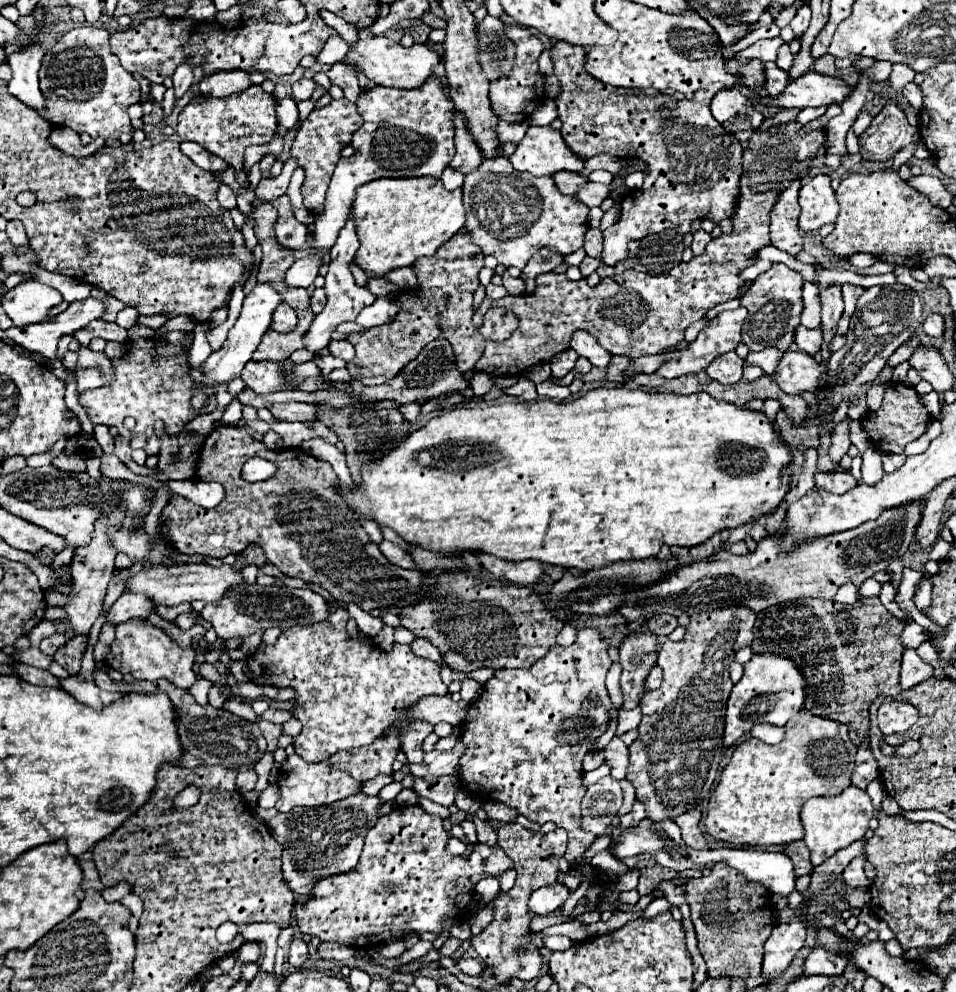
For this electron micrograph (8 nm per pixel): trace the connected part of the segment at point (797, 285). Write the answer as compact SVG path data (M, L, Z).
M775 264L771 270L757 276L757 280L751 284L751 288L741 298L741 306L749 310L749 316L743 326L743 342L749 346L749 350L759 352L765 348L779 348L789 350L795 328L799 326L799 316L803 312L803 276L795 270L789 270L783 264Z

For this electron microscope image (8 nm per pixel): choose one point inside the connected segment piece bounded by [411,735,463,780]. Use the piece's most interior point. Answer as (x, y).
(440, 763)

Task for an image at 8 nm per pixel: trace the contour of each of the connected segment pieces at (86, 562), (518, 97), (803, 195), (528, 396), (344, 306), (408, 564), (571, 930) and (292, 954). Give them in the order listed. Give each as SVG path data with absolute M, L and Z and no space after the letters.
M121 502L111 512L101 514L101 518L97 520L97 528L93 532L93 538L91 538L89 546L81 546L73 554L71 576L73 576L75 596L63 596L63 594L53 594L53 592L51 592L51 596L45 596L49 606L59 606L69 614L71 626L77 634L87 634L91 630L93 622L97 620L97 616L103 608L103 598L105 598L105 592L107 592L107 584L113 578L117 550L113 550L113 546L109 546L109 536L107 536L109 526L121 526Z
M507 24L505 36L511 38L511 42L515 44L515 60L513 60L511 72L497 78L497 82L491 84L491 94L489 94L491 108L505 122L523 122L535 110L535 106L545 98L545 92L543 92L545 76L539 72L539 66L537 66L537 60L545 50L545 46L529 28L521 28L517 24Z
M819 174L805 182L805 186L799 190L799 204L799 228L803 232L819 230L821 226L837 220L839 204L835 200L831 178L827 174Z
M519 378L517 384L505 388L503 392L505 392L507 396L517 396L517 398L521 398L521 400L525 400L525 402L533 402L533 400L539 398L537 392L535 392L535 384L533 384L531 380L527 380L527 378Z
M347 220L345 228L339 232L339 238L337 238L335 246L331 248L329 272L327 272L327 276L325 276L327 306L325 306L325 310L323 310L321 314L315 316L315 320L313 320L311 328L309 328L309 332L305 334L305 344L307 344L307 350L311 350L311 352L325 348L325 346L329 344L329 340L331 340L331 332L333 332L341 322L355 320L357 314L359 314L365 306L369 306L369 304L373 304L373 302L377 300L377 296L373 296L367 288L359 288L359 286L355 284L353 274L351 274L351 270L349 270L351 260L353 260L357 248L359 248L359 240L357 240L357 234L355 234L355 224L353 224L353 220Z
M383 540L383 542L379 544L379 548L381 548L383 556L385 556L391 564L401 566L401 568L415 568L415 562L413 562L411 554L407 554L401 546L397 546L397 544L393 544L393 542Z
M572 921L550 926L541 932L533 933L531 934L531 938L535 938L535 936L541 936L543 938L549 935L564 935L573 941L583 941L583 939L586 940L589 937L584 923Z
M295 938L289 946L289 956L287 956L287 962L293 966L293 968L301 968L303 962L309 958L309 952L307 952L307 942L301 940L301 938Z

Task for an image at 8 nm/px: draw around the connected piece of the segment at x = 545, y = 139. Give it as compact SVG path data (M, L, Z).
M531 126L509 156L509 162L515 170L529 172L533 176L553 176L561 170L583 170L583 160L571 154L561 132L551 126Z

